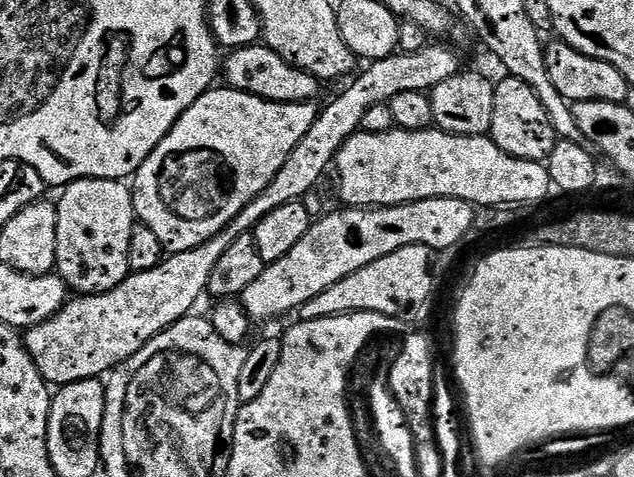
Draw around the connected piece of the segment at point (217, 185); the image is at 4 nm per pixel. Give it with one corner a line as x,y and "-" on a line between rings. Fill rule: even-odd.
218,85
206,91
179,117
176,125
172,125
172,129
162,138
160,145
156,145
156,149
152,149
152,153
144,161
144,165
140,165
140,169
132,176
134,214
137,222
141,226
152,229
152,233
156,233
156,237
160,237
163,248
170,253
194,249
200,245
204,245
210,239
215,239
257,195
264,194
266,186
276,177
276,173
280,173
284,161
290,159
292,149
296,149
296,145
300,145
304,133
308,133
308,129
312,129
312,125
318,120
319,110
319,104
314,101
304,103
275,103
272,100
251,95
246,91
235,90
229,85

